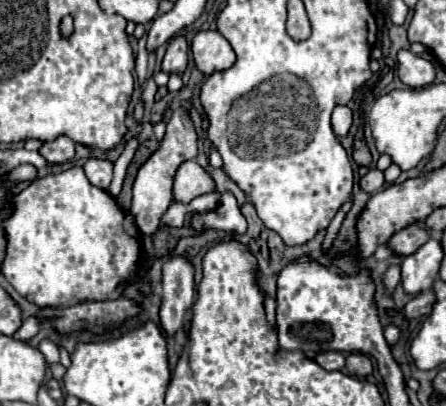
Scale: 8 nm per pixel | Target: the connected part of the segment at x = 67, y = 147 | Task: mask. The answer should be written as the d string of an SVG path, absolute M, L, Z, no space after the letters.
M57 137L55 141L45 143L39 153L49 161L49 163L65 163L75 155L75 143L69 137Z

